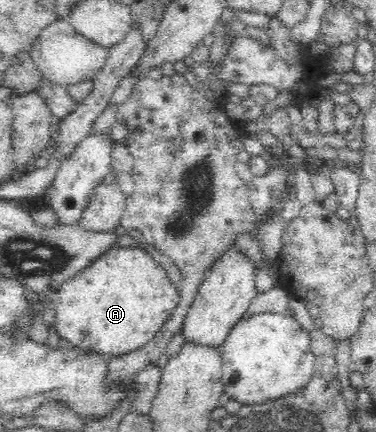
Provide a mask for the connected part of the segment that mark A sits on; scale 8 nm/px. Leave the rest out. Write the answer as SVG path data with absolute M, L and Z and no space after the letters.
M111 247L103 256L79 274L59 285L59 298L55 302L56 332L79 350L93 350L105 358L121 356L147 344L159 332L175 307L179 304L179 287L171 283L165 268L140 247Z

